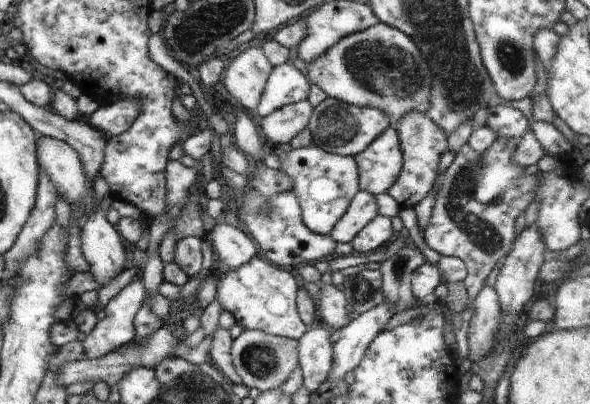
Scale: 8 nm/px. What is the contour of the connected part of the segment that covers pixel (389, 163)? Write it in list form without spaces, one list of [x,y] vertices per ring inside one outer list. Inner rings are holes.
[[[391,124],[362,153],[354,156],[359,188],[372,195],[387,192],[402,169],[403,153],[397,131]]]

